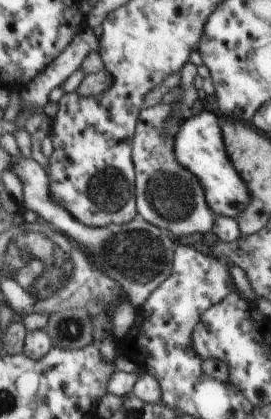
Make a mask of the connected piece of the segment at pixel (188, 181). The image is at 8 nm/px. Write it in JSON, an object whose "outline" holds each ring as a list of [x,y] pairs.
{"outline":[[[161,103],[155,107],[145,107],[139,115],[132,144],[135,209],[144,221],[167,231],[175,238],[211,232],[217,216],[205,200],[203,187],[199,184],[199,179],[175,158],[174,134],[177,133],[179,125],[175,125],[167,135],[163,135],[165,123],[169,121],[171,113],[173,105]]]}

